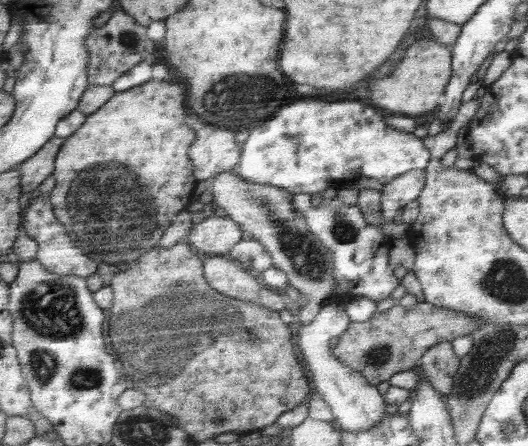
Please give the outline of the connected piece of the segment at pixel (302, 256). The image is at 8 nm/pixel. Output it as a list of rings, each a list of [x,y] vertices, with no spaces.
[[[226,171],[206,181],[207,189],[213,194],[213,202],[223,209],[231,220],[247,231],[252,239],[259,241],[269,253],[273,265],[281,269],[289,279],[288,284],[299,290],[308,302],[295,315],[296,323],[309,325],[319,310],[330,303],[337,281],[333,279],[332,252],[309,232],[304,217],[293,205],[295,192],[270,183],[249,183],[239,172]]]

